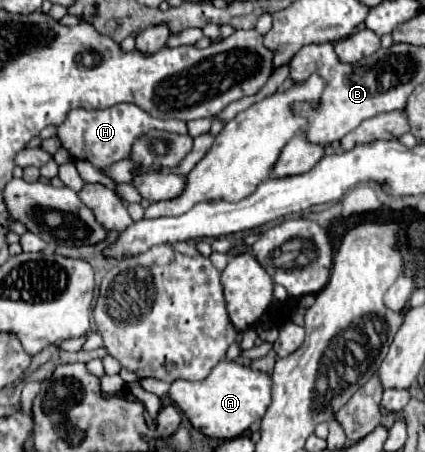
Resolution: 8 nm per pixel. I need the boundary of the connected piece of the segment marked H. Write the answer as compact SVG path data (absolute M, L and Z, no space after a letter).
M119 103L109 109L101 109L101 111L71 109L67 119L61 125L57 125L57 137L61 141L61 147L69 151L73 161L89 161L97 171L105 171L121 159L131 159L133 143L139 137L143 137L143 133L149 133L151 129L185 135L187 123L179 119L157 119L145 113L143 109L139 109L137 105Z

